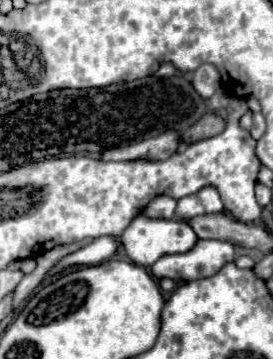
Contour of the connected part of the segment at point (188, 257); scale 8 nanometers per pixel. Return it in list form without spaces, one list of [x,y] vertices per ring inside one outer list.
[[[199,239],[195,247],[179,255],[163,255],[151,273],[155,279],[173,279],[177,283],[187,283],[195,279],[213,277],[225,263],[235,257],[235,245],[219,239]]]

